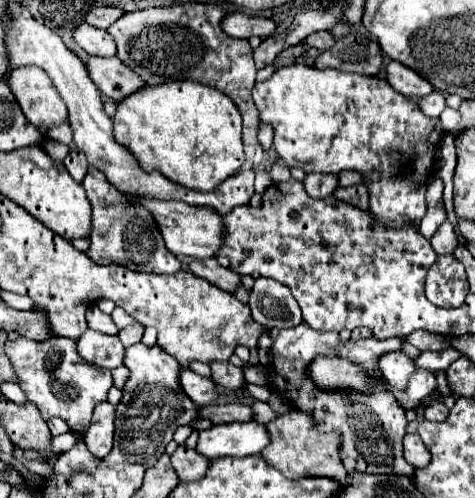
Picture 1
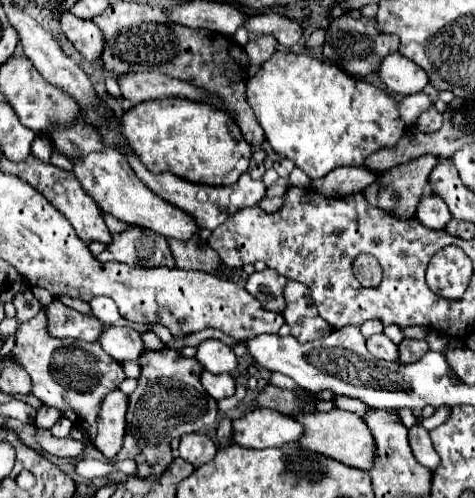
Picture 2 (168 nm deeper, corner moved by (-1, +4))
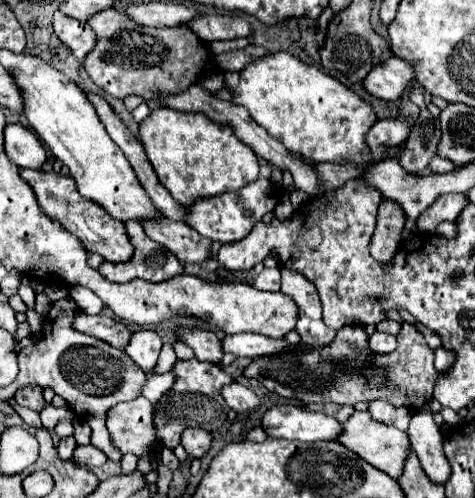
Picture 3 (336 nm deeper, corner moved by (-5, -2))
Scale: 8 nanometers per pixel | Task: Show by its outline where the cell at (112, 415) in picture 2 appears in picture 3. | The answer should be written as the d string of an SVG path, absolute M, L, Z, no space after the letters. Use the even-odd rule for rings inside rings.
M138 397L134 401L118 403L108 411L108 431L112 435L114 445L122 453L134 453L134 455L148 455L156 445L156 427L152 423L154 417L154 405L146 397Z

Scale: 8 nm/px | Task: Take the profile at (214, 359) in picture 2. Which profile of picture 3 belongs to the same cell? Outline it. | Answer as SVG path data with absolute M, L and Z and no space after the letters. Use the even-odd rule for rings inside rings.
M178 327L176 329L176 337L178 341L182 341L184 345L192 347L196 353L196 359L200 361L210 361L210 363L218 363L222 359L222 345L218 341L218 337L214 335L214 331L208 329L190 329L190 327Z

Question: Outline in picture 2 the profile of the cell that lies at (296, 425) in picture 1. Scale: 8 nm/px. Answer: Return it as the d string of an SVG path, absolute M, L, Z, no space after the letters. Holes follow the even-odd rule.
M332 409L328 413L300 411L292 417L296 417L296 421L300 421L300 425L304 425L304 429L306 429L304 437L300 437L300 441L298 441L300 449L308 449L312 453L332 457L344 465L352 465L354 469L368 471L372 467L374 439L372 439L372 435L370 435L370 431L368 431L368 427L360 415L344 411L344 409Z

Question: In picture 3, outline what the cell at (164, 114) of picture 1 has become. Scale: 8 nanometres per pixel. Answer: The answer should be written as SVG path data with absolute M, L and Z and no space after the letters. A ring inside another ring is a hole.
M170 107L156 109L140 123L140 135L160 183L182 205L238 191L258 179L260 163L254 151L244 145L228 125L214 123L204 113L184 113Z

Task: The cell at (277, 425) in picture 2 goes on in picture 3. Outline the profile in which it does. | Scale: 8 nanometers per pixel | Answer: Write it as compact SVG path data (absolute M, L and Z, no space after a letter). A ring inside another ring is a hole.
M282 405L266 411L262 427L268 437L298 441L330 441L342 433L342 423L332 415L308 411L298 405Z

